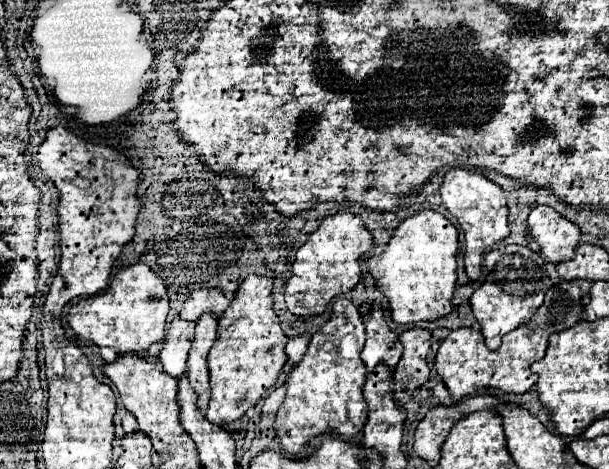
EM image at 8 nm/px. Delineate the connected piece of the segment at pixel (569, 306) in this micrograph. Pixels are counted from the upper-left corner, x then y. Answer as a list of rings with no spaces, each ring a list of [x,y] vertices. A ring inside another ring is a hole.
[[[573,280],[553,286],[547,292],[545,302],[539,308],[539,312],[527,324],[505,334],[501,348],[495,352],[491,352],[485,346],[483,334],[479,330],[473,330],[473,328],[453,330],[441,344],[437,358],[435,358],[435,370],[441,376],[443,384],[447,386],[453,402],[461,400],[463,396],[473,396],[483,388],[499,388],[499,390],[511,392],[511,394],[527,392],[537,382],[537,374],[531,372],[531,364],[545,356],[547,338],[553,332],[565,330],[583,318],[581,296],[583,294]]]

